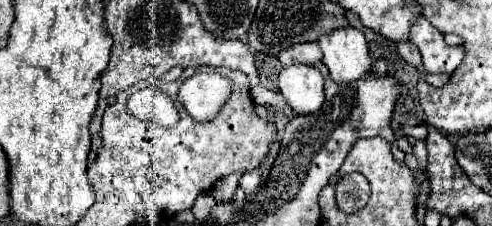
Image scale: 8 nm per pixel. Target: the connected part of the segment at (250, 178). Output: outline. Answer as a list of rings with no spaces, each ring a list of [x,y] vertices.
[[[268,155],[264,157],[258,168],[248,170],[248,172],[246,172],[246,174],[240,178],[240,188],[244,190],[244,194],[246,194],[246,196],[250,196],[252,192],[256,192],[256,190],[258,190],[258,186],[260,186],[260,174],[262,174],[262,166],[267,157]]]

